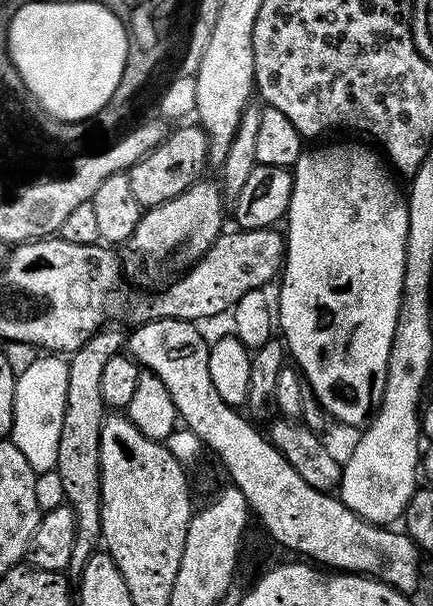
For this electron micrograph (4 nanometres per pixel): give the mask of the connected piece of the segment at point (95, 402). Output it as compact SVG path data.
M101 329L81 350L76 350L67 359L66 416L62 416L62 436L58 440L58 464L56 475L62 480L64 501L76 514L74 550L70 552L67 573L79 576L84 566L97 553L100 537L100 441L106 407L102 400L102 372L106 360L112 354L121 353L126 338L116 330Z

